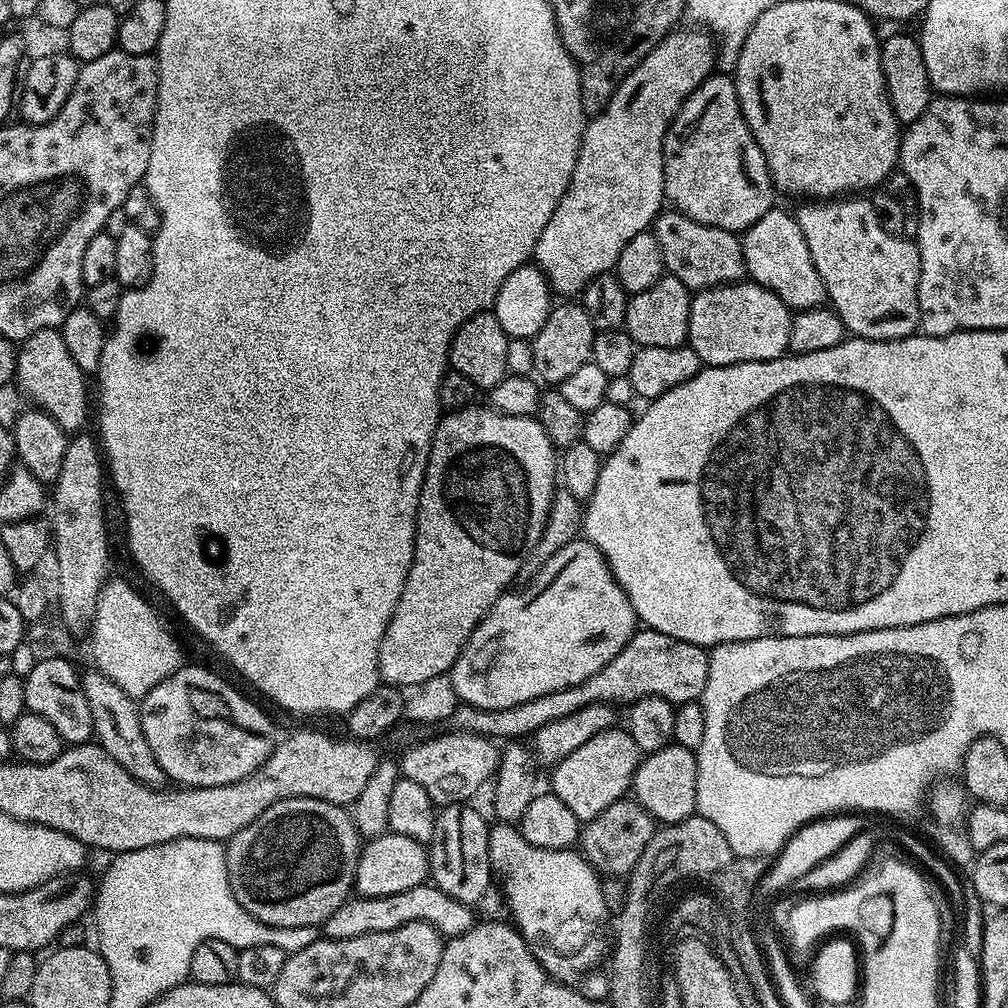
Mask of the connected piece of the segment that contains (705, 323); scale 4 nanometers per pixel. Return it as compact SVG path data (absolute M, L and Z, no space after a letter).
M737 282L734 284L720 284L717 288L703 288L701 292L695 293L692 297L692 305L690 306L690 318L688 319L688 338L687 347L692 348L698 354L701 365L717 368L718 366L726 366L727 364L741 364L742 362L762 362L763 360L777 360L779 356L788 352L788 343L790 342L790 322L792 321L793 309L786 306L786 302L782 302L782 298L778 298L778 294L774 294L770 290L766 290L761 284L751 282Z

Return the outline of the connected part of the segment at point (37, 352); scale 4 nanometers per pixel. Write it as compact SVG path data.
M47 328L38 330L34 334L27 336L19 345L16 354L16 379L15 383L20 384L20 388L33 400L31 402L37 409L44 411L62 428L67 434L76 434L85 426L84 419L88 416L88 388L84 385L86 374L70 358L70 350L66 350L66 342L62 342L62 334L59 328Z

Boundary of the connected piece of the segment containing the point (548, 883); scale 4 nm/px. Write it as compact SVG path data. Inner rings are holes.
M496 822L489 827L488 849L492 875L498 881L498 888L500 884L504 891L504 900L512 911L511 919L516 931L528 943L534 958L538 958L548 976L561 984L572 986L582 981L597 967L595 964L603 956L605 959L610 948L610 912L608 916L608 900L604 897L603 886L600 885L601 873L593 868L583 854L572 848L550 850L526 842L519 827L512 822Z

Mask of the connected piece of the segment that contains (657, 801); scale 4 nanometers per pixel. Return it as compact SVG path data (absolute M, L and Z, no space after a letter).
M675 742L668 747L649 752L641 759L640 765L636 768L636 773L632 779L631 791L637 802L647 810L653 820L661 825L676 824L680 820L693 815L696 812L696 754L691 748L684 748Z

